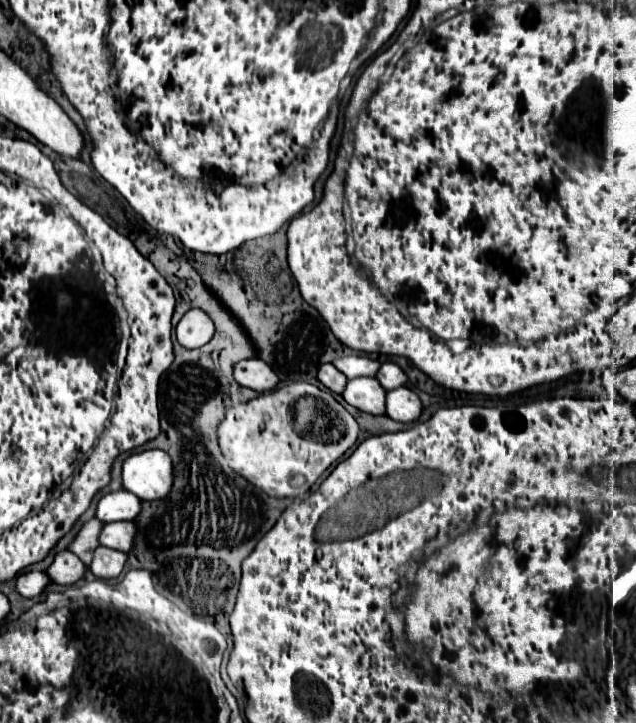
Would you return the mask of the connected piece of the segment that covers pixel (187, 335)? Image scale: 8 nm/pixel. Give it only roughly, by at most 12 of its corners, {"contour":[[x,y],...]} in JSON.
{"contour":[[201,309],[187,311],[175,327],[179,345],[203,347],[215,333]]}

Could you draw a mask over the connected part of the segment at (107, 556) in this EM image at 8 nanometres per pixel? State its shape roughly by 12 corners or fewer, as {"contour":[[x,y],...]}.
{"contour":[[97,547],[89,569],[99,579],[123,571],[127,553]]}

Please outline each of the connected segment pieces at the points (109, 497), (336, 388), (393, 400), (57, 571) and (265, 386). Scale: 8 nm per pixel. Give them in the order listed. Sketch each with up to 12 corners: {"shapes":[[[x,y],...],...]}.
{"shapes":[[[129,491],[99,499],[95,517],[103,523],[131,521],[141,499]],[[331,363],[319,367],[317,379],[333,393],[345,389],[347,377]],[[397,387],[387,391],[387,417],[411,423],[421,415],[419,397]],[[59,551],[45,573],[53,583],[73,585],[85,565]],[[253,357],[235,363],[235,381],[257,393],[277,385],[271,367]]]}

